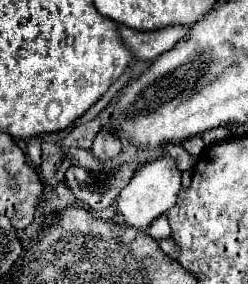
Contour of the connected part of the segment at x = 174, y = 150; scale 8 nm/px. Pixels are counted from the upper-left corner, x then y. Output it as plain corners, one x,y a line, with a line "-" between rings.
169,145
169,147
163,147
161,149
165,155
169,153
169,157
173,157
177,163
179,163
179,169
181,171
191,171
195,167
195,157
189,155
181,145

